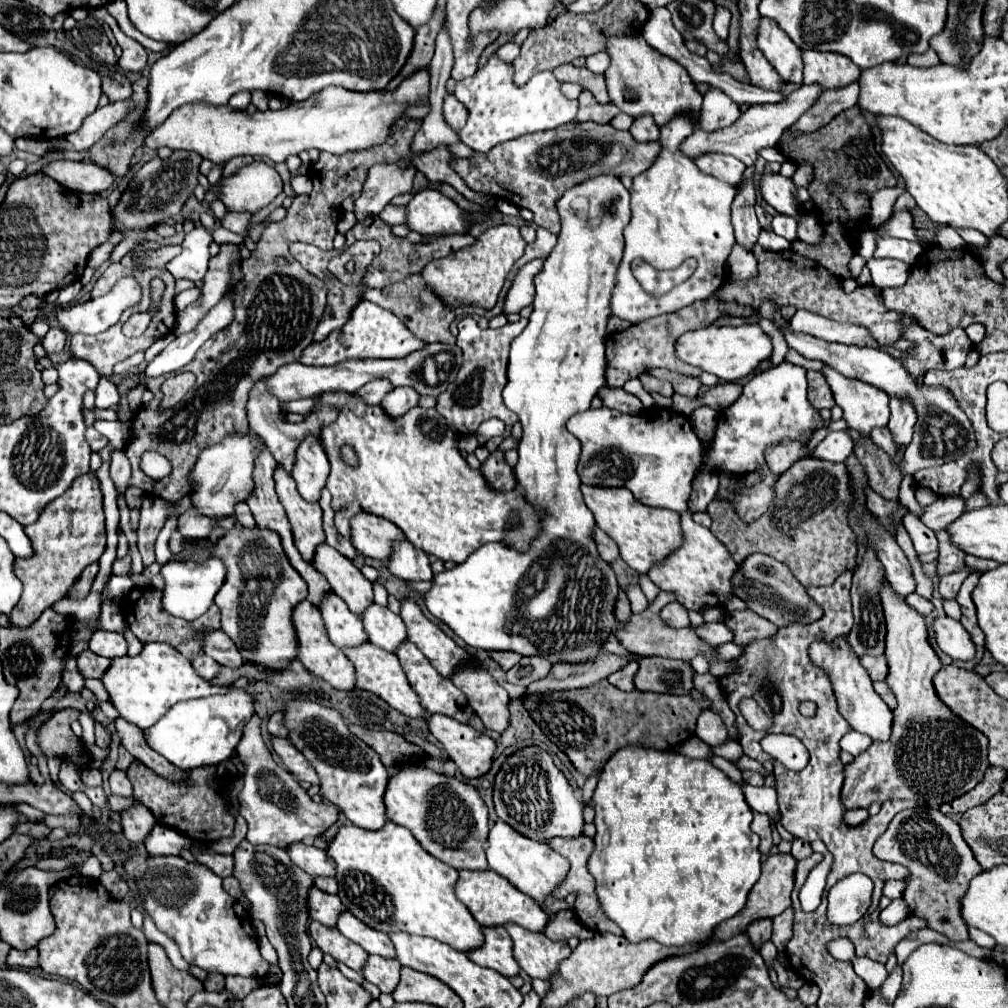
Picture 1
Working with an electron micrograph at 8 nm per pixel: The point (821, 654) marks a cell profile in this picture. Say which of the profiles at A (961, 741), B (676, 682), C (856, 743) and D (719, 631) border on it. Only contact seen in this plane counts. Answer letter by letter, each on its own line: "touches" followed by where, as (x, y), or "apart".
A: touches (890, 732)
B: apart
C: touches (863, 734)
D: apart

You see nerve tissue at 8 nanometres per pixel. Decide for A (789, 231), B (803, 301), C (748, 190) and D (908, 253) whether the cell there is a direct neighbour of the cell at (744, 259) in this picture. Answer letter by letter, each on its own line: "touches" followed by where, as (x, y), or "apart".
A: apart
B: touches (757, 270)
C: touches (743, 246)
D: apart

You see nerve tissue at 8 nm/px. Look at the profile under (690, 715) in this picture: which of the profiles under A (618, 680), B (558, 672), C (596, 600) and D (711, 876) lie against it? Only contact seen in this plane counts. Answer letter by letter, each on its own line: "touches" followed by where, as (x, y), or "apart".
A: touches (617, 687)
B: touches (567, 688)
C: apart
D: touches (635, 743)

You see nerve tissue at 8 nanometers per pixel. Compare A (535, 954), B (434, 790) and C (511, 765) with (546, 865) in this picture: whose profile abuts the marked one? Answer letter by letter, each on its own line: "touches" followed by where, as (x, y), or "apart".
A: apart
B: touches (485, 847)
C: touches (519, 833)

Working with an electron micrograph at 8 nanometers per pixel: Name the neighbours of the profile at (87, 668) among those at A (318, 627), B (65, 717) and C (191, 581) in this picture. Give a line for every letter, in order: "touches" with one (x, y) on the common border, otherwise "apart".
A: apart
B: apart
C: apart

